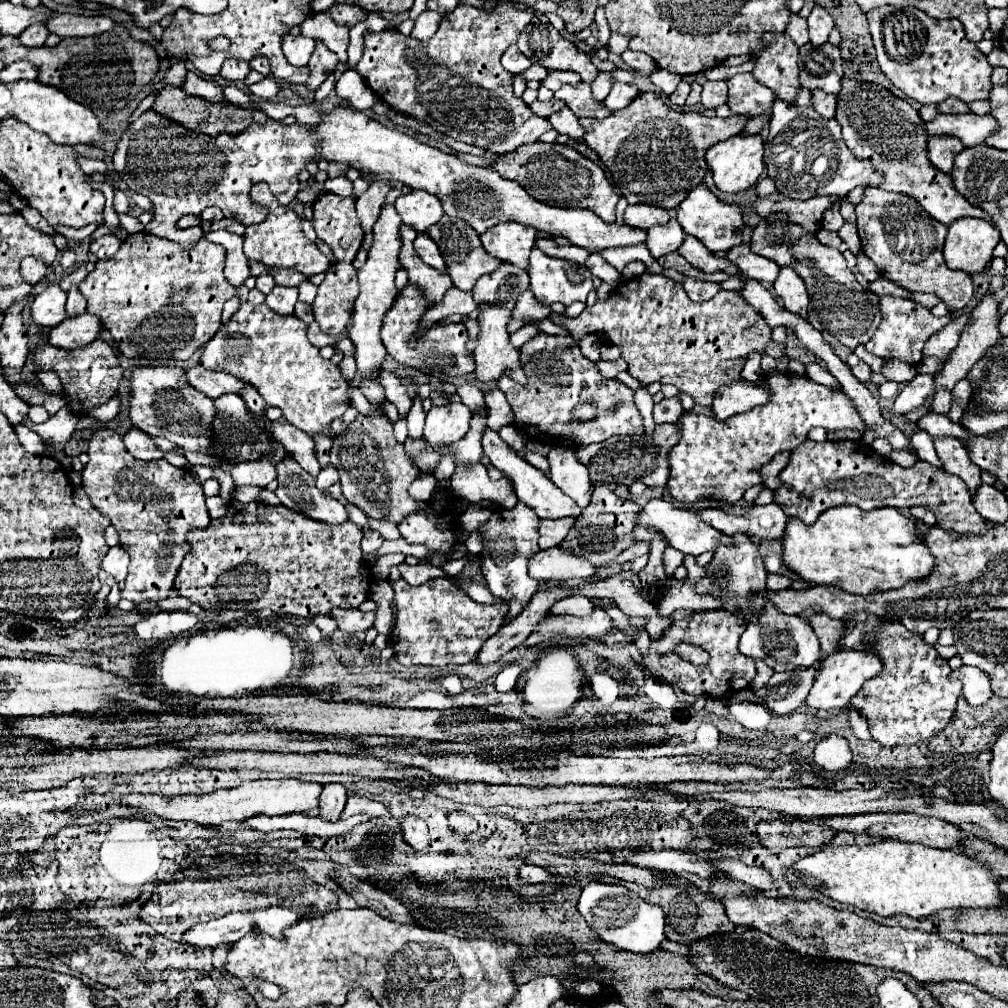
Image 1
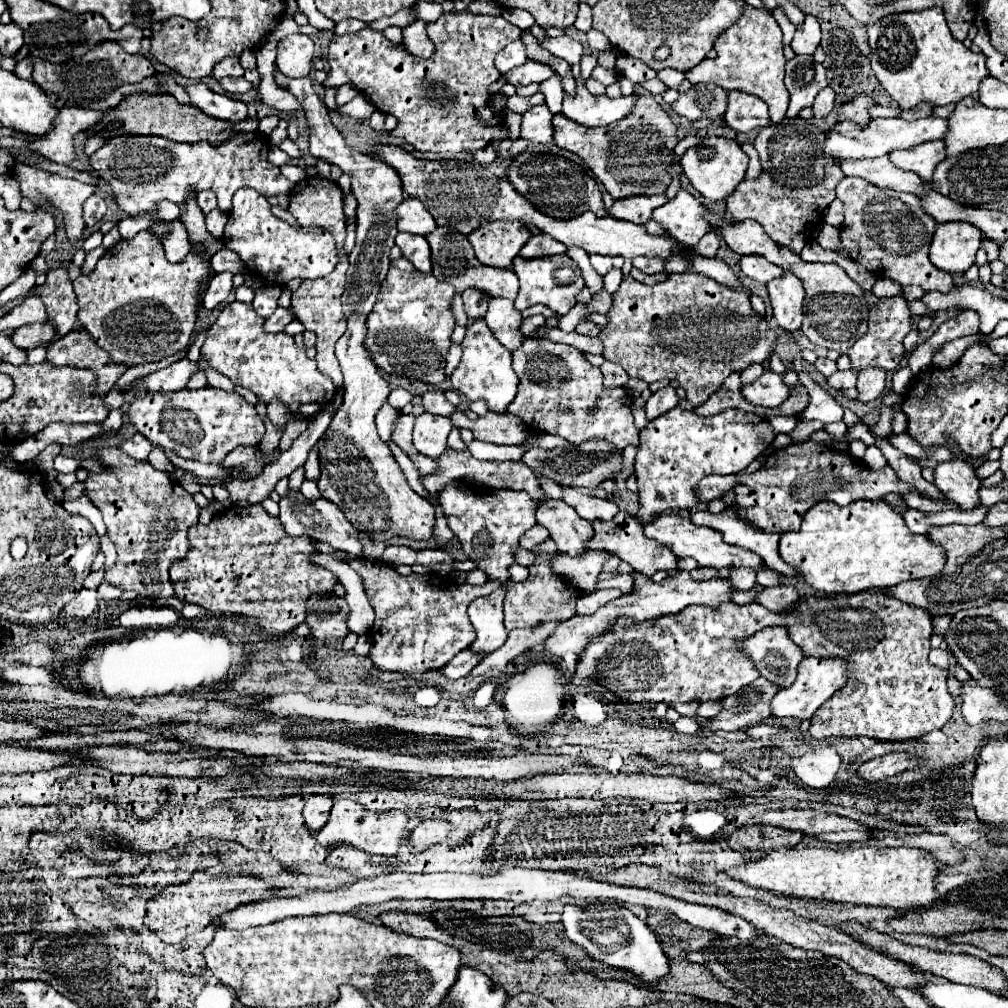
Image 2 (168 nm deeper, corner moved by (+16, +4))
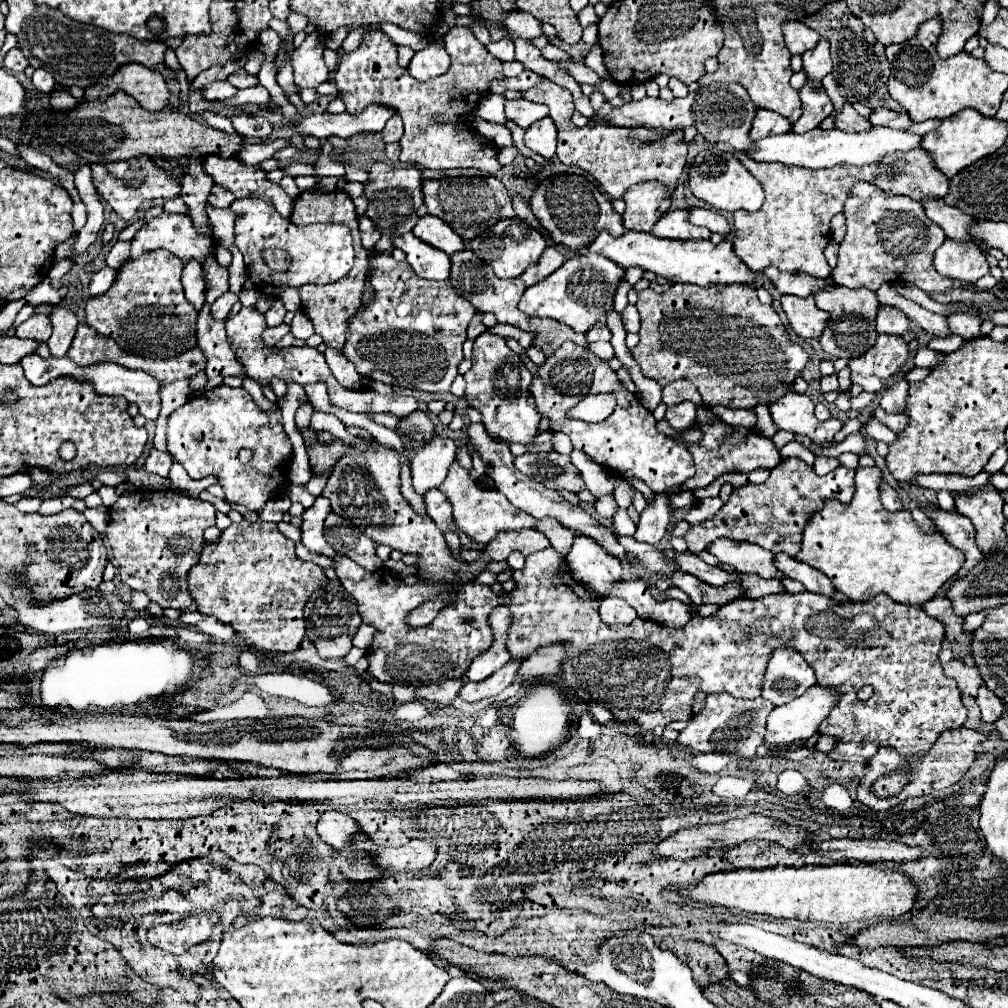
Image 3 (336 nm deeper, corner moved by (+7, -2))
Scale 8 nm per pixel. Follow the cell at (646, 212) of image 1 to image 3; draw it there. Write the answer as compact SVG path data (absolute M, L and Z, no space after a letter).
M643 182L629 188L623 196L627 208L623 212L623 224L627 230L651 232L657 218L661 218L669 206L671 192L659 182Z

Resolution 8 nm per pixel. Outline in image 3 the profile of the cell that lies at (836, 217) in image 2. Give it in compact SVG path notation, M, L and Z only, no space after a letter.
M837 214L831 220L831 240L835 240L839 244L843 238L845 238L845 216Z

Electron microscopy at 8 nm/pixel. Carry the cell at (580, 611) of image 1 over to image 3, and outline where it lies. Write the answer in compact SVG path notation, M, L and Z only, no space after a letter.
M607 596L601 602L601 620L605 624L629 624L637 618L635 610L621 598Z

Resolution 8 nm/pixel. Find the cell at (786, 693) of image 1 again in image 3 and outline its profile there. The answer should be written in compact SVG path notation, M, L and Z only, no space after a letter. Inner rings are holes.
M709 694L705 698L705 708L699 714L693 714L687 728L679 732L677 742L695 752L725 752L743 758L753 758L757 754L757 746L763 744L761 738L765 734L765 720L773 708L775 706L761 696L753 700L741 700L729 694ZM749 712L759 714L759 720L733 720L735 716Z

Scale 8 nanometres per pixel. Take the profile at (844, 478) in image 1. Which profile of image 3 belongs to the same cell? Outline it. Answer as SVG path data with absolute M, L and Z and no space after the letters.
M787 458L777 468L771 470L771 476L763 484L747 484L735 488L725 506L701 524L693 524L685 534L689 552L703 552L717 538L729 538L739 542L755 542L771 552L785 552L795 556L801 548L803 528L809 522L809 516L821 508L823 498L837 498L843 504L849 504L855 492L855 470L835 468L827 476L817 476L813 466L807 466L799 458Z

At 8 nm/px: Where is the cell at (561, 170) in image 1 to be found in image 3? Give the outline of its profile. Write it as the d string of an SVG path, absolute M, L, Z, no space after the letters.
M559 174L543 180L531 196L531 210L557 244L563 244L575 252L587 248L603 230L613 236L621 236L625 232L621 214L613 210L611 200L599 192L595 184L577 174Z

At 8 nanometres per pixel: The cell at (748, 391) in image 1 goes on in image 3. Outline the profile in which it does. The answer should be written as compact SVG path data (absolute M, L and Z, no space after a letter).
M787 392L781 400L773 402L769 406L773 422L777 428L801 434L811 438L817 444L833 442L833 436L841 430L841 422L831 418L827 422L819 422L813 414L815 404L807 394L797 394L797 392Z

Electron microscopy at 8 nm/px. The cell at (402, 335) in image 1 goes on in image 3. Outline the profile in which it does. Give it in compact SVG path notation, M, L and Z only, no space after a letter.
M371 252L373 272L371 286L373 298L367 306L361 306L353 320L349 320L349 332L345 342L345 358L355 364L359 376L367 376L385 382L393 388L425 390L425 392L447 392L457 376L457 366L463 360L463 342L467 340L467 326L475 316L473 304L461 298L449 282L433 282L419 278L409 262L393 260L391 252Z

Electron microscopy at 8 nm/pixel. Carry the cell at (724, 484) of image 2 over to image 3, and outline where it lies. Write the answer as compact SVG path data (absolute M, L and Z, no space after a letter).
M683 490L683 492L677 492L677 494L669 496L671 508L685 508L685 506L689 508L689 506L693 506L693 502L695 502L695 496L689 490Z

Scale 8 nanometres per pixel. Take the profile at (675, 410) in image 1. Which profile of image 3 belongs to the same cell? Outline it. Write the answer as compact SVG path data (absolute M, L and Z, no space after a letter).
M681 402L677 406L669 406L665 420L677 430L689 428L689 424L697 422L697 406L693 402Z

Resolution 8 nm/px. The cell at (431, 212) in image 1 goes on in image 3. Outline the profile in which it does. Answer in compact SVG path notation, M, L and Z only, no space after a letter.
M423 216L419 218L417 226L413 228L413 234L431 244L433 248L439 248L443 250L445 254L453 254L453 252L461 252L465 250L465 242L461 240L461 236L457 232L453 232L453 228L449 228L449 224L445 224L443 220L439 220L437 216Z

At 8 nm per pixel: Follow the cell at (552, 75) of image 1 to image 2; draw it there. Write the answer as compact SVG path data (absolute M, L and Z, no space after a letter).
M526 60L522 66L518 66L516 70L510 70L506 74L506 80L512 82L514 86L526 86L526 84L540 84L548 78L552 78L556 72L550 66L544 66L542 62L532 62Z

